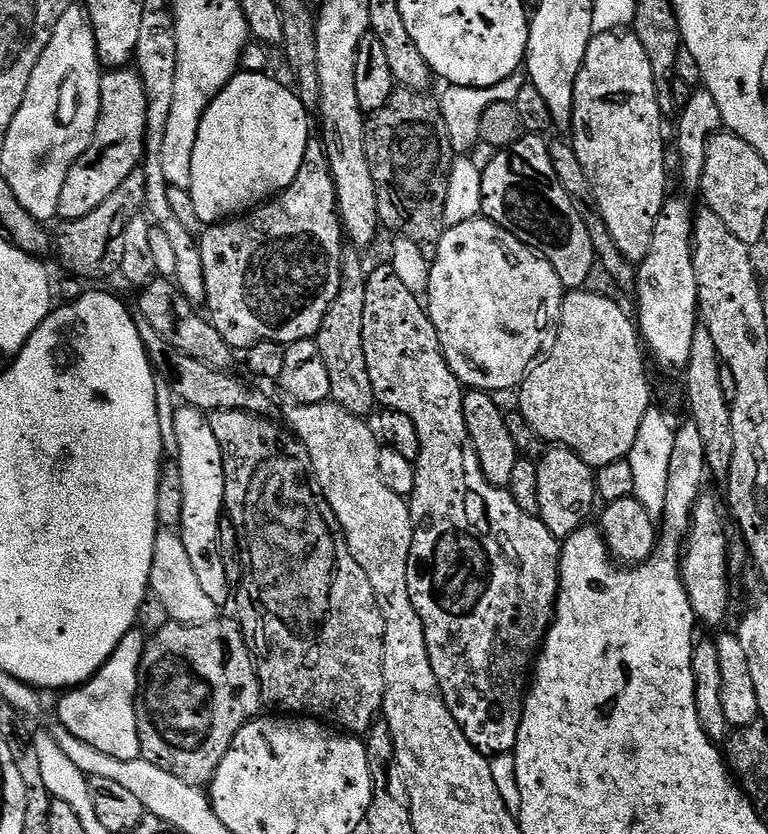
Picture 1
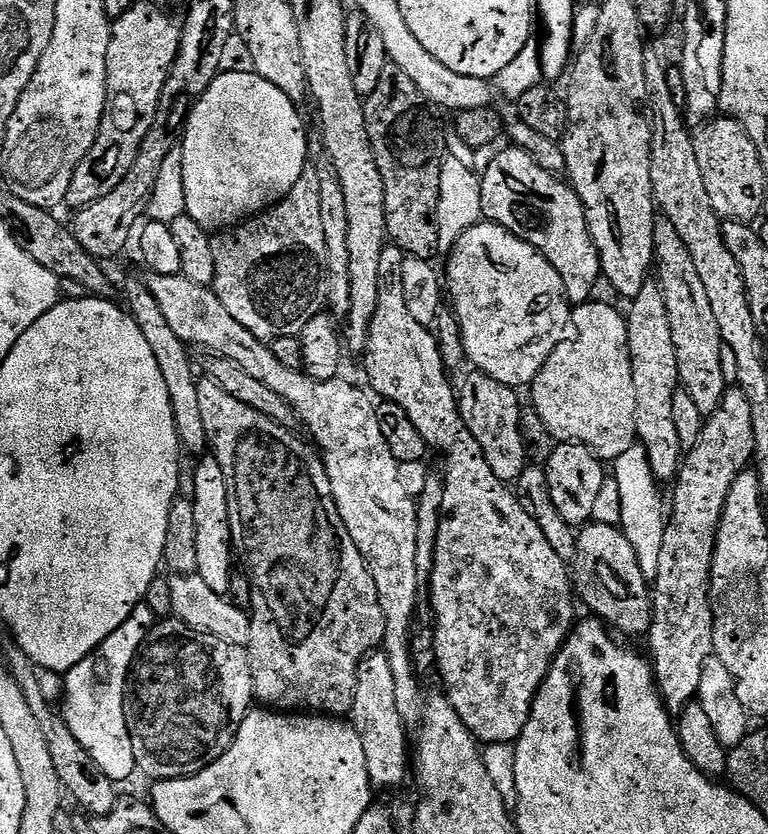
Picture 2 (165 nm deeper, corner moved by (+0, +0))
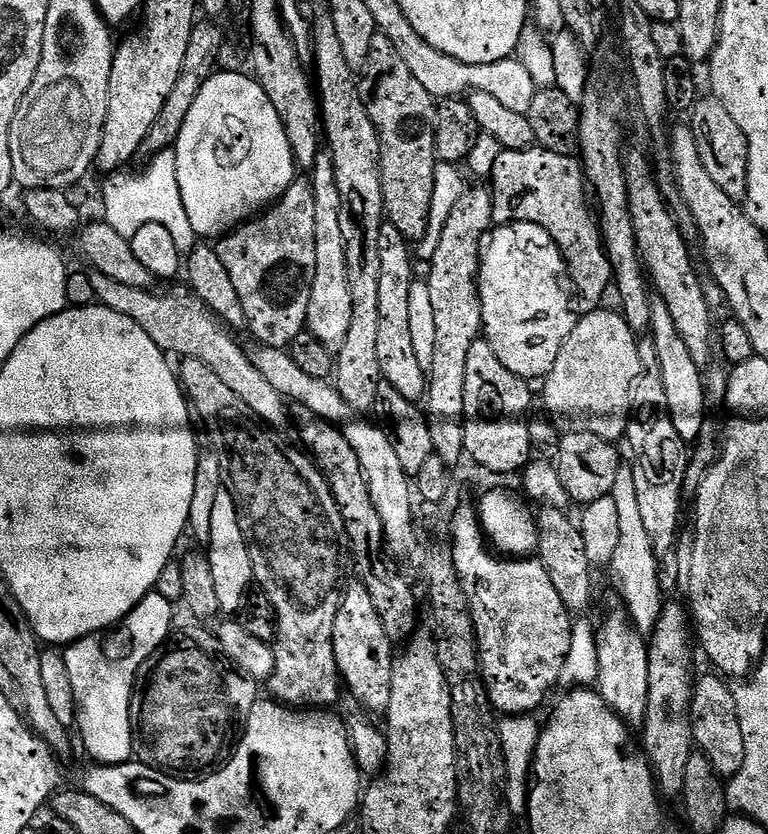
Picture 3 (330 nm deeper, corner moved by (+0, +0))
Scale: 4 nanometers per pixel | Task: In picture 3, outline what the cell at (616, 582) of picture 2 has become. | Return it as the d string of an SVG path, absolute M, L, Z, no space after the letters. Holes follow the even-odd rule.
M623 607L612 608L604 616L600 628L595 629L596 633L596 653L598 654L598 674L596 675L596 684L598 685L598 694L610 706L614 715L623 720L629 729L636 730L643 725L646 718L646 706L648 705L648 690L650 688L650 674L648 670L648 645L645 637L641 635L635 624L632 623L632 617L628 615Z

